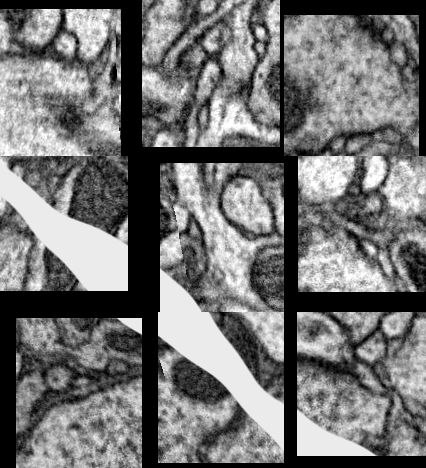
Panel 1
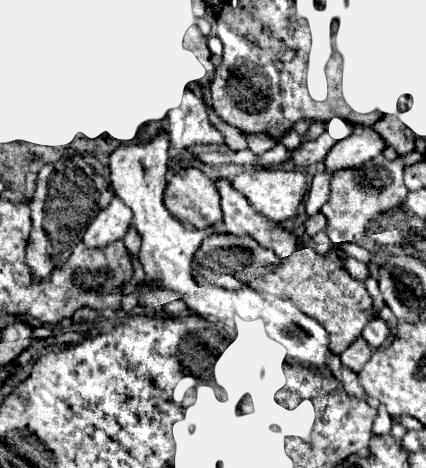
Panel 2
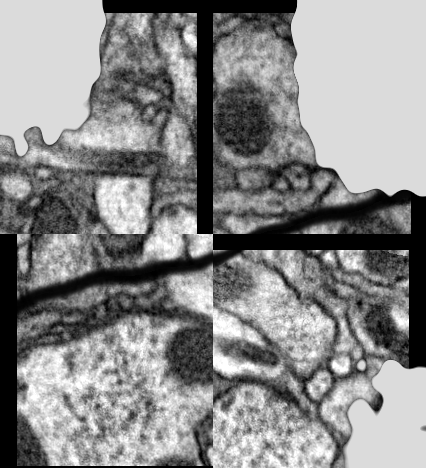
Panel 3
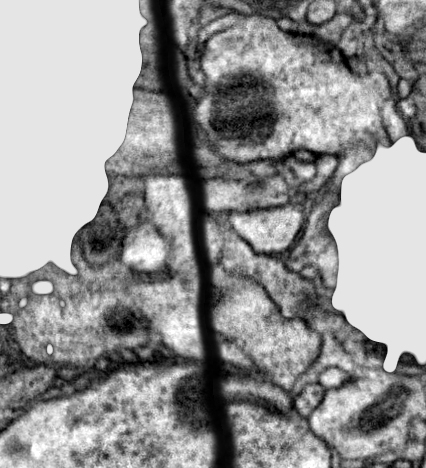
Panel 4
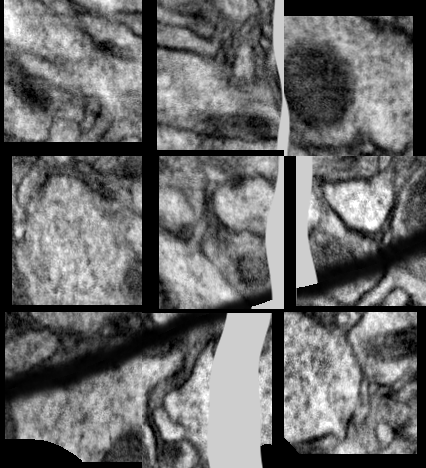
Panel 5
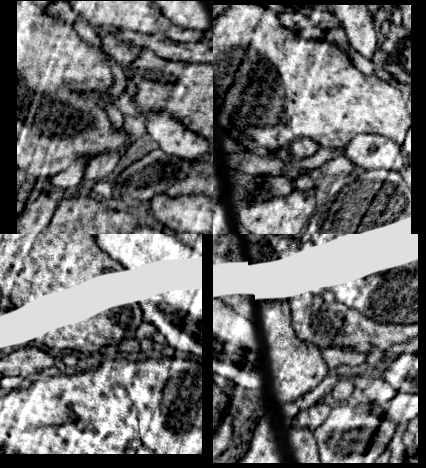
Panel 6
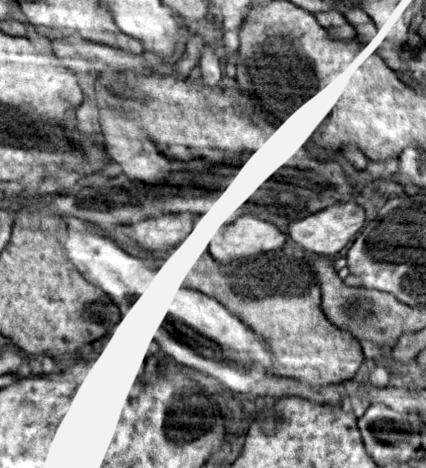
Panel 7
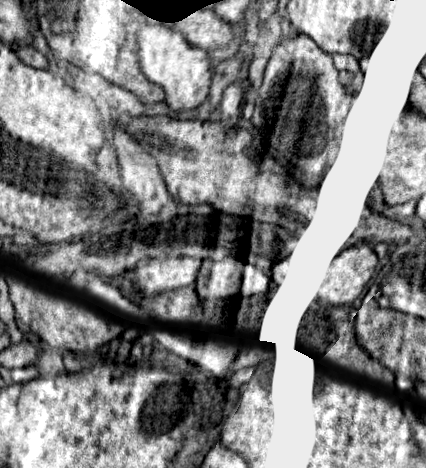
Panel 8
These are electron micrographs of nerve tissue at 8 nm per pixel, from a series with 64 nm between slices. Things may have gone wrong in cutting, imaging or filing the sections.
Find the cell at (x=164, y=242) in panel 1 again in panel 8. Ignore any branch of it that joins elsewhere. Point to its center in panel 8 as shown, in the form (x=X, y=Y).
(x=169, y=272)

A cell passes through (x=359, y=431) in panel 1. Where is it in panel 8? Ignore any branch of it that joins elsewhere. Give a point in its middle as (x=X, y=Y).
(x=343, y=433)

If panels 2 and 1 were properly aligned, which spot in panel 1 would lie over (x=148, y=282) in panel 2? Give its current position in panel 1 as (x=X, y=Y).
(x=209, y=278)

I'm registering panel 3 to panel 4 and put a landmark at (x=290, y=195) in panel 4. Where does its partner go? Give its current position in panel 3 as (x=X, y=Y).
(x=285, y=206)

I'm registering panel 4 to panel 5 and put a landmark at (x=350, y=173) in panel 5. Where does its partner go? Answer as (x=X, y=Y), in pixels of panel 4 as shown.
(x=259, y=203)

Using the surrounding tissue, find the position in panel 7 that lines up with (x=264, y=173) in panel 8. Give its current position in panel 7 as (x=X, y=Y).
(x=258, y=124)

